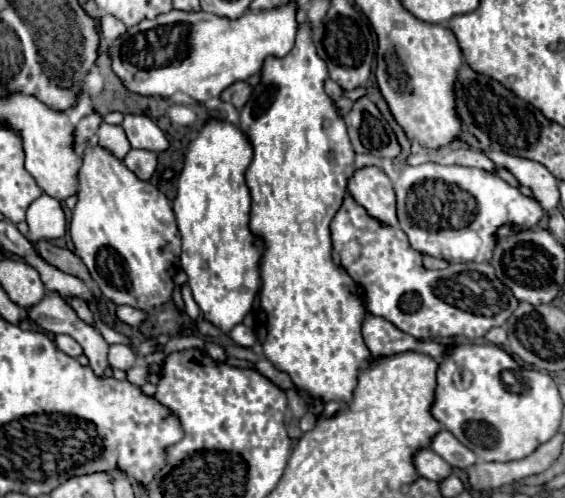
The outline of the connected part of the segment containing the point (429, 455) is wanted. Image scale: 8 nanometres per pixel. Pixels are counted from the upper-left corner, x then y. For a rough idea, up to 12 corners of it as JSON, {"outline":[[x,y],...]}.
{"outline":[[432,449],[414,457],[418,475],[442,481],[452,467]]}

